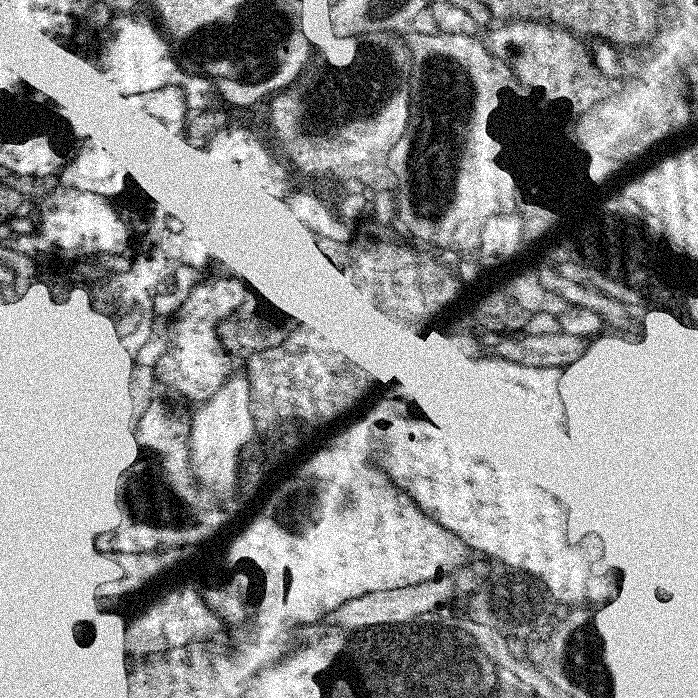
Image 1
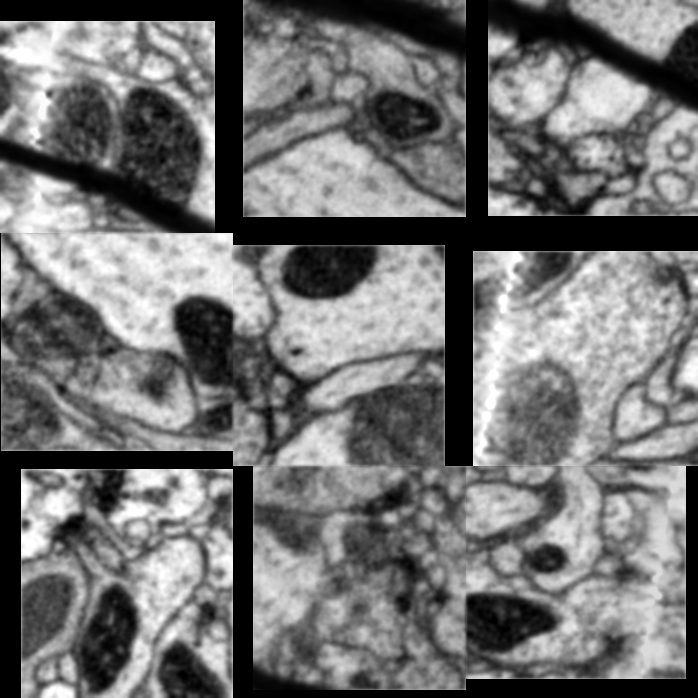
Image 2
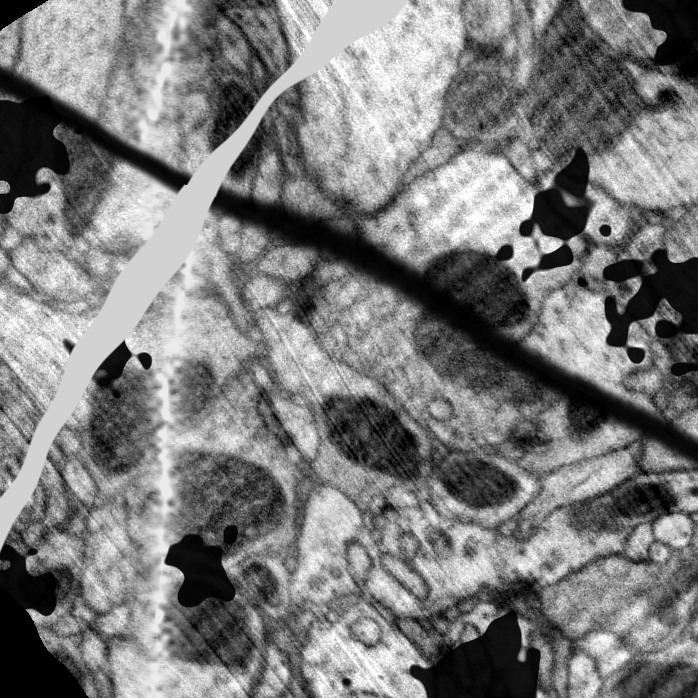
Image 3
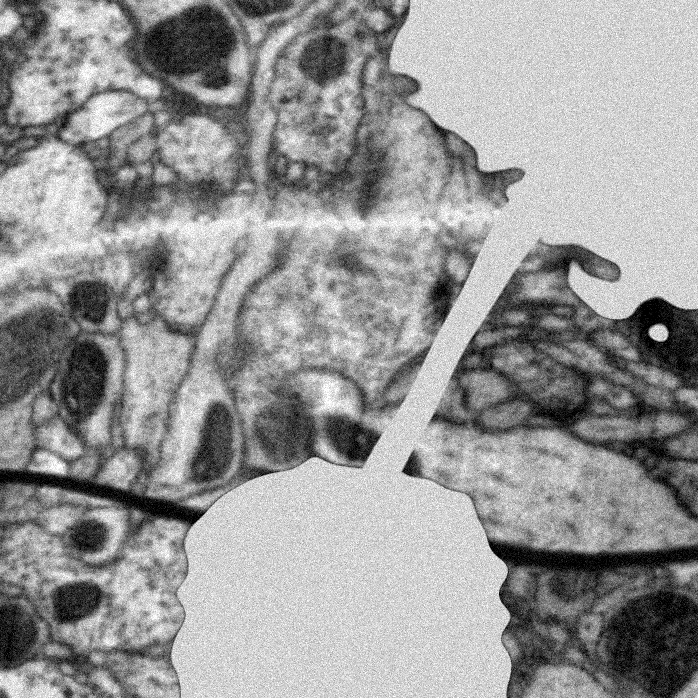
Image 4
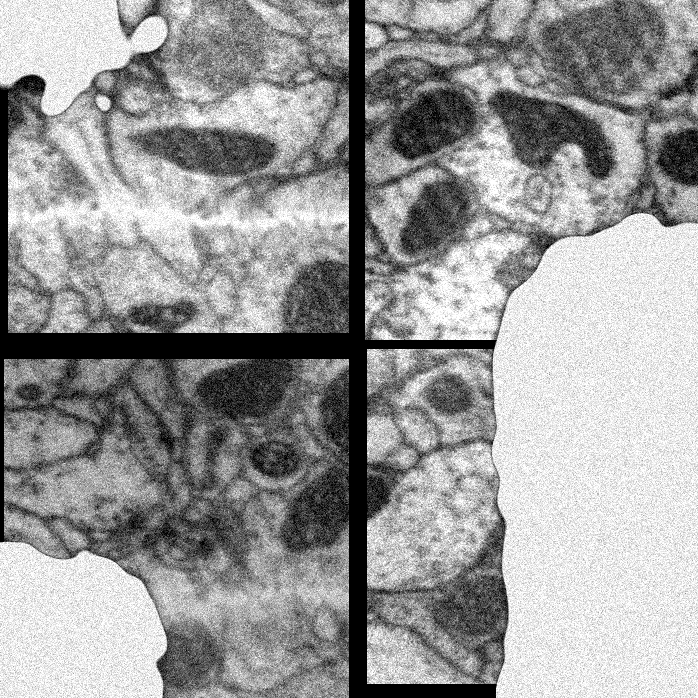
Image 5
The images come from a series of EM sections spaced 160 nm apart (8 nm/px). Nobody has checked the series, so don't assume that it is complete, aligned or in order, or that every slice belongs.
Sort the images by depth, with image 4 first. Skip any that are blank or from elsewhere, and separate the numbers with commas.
4, 1, 2, 3, 5

